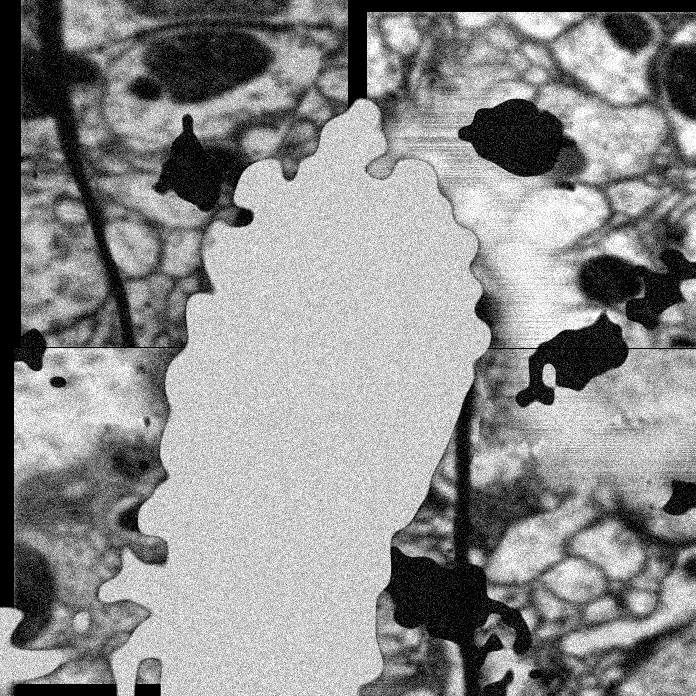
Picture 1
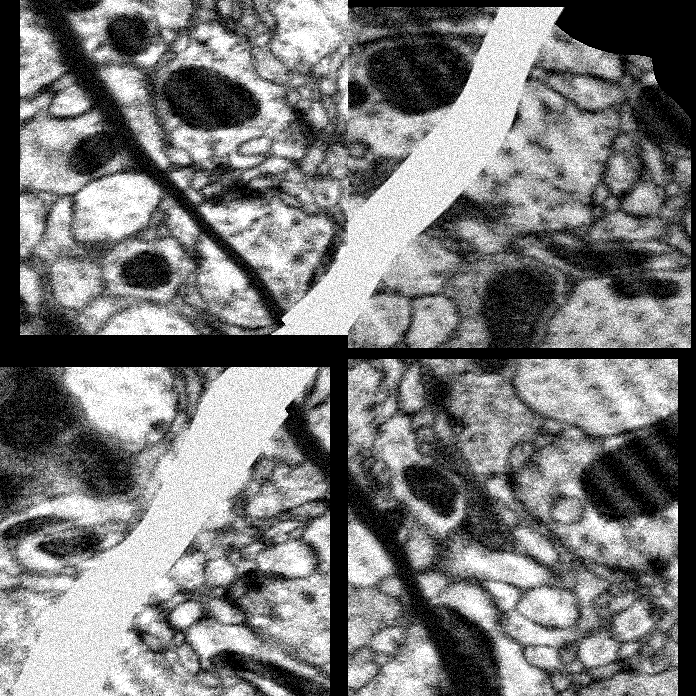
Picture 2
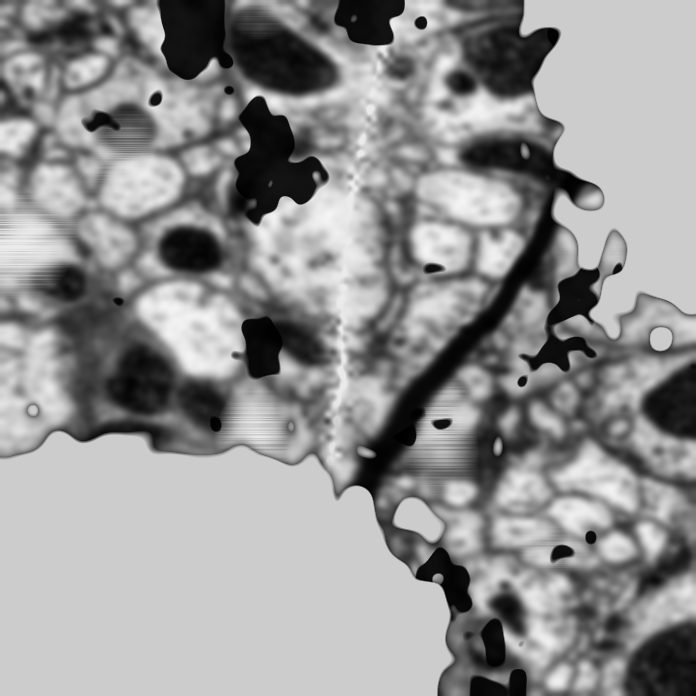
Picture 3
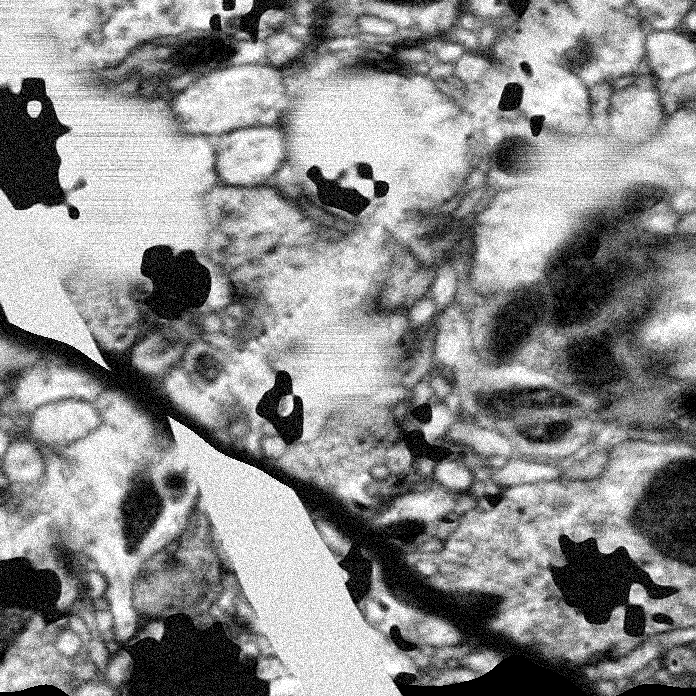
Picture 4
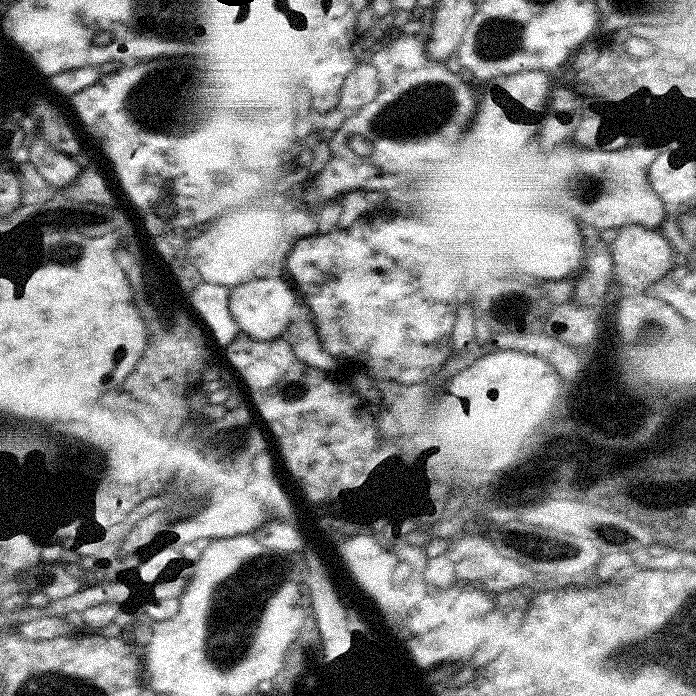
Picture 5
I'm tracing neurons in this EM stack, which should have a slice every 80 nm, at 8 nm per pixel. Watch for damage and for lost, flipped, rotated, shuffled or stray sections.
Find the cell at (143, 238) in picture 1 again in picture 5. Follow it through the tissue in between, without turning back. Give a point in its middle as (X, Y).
(264, 307)

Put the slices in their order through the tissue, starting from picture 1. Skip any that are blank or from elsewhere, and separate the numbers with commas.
1, 3, 4, 2, 5

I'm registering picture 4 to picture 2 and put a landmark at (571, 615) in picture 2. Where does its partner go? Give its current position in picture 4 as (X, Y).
(42, 430)

